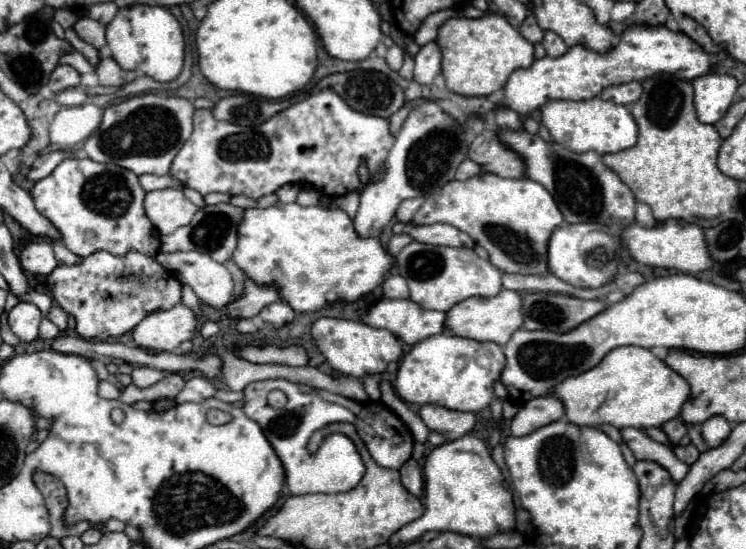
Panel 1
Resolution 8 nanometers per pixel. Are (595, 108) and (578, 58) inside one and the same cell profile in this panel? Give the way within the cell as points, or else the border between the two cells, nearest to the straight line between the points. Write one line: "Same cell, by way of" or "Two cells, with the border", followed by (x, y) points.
Two cells, with the border (540, 110), (547, 102), (553, 100), (581, 101), (590, 100), (598, 95), (603, 100), (611, 100), (615, 104), (629, 107)

